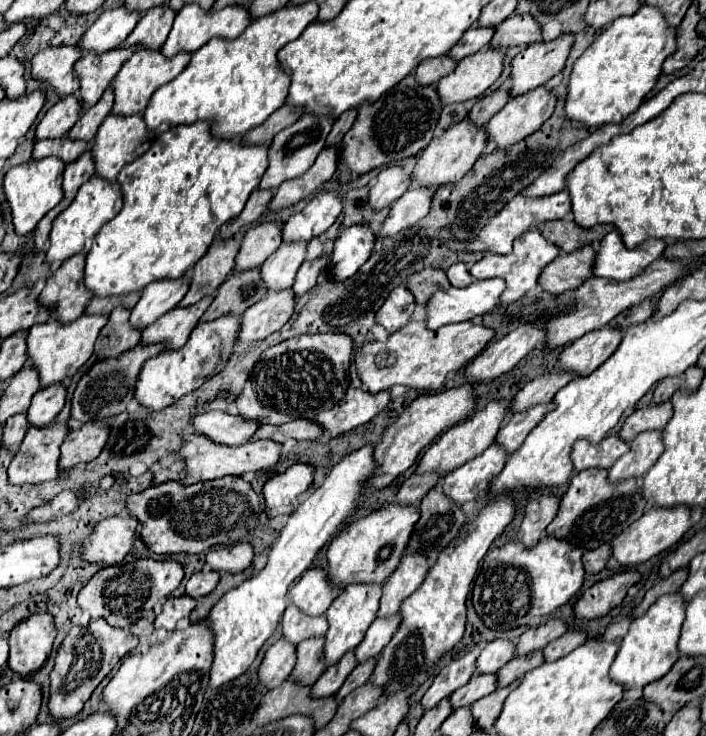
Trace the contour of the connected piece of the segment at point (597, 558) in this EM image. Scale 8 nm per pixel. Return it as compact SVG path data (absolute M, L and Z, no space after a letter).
M602 544L594 550L586 550L584 552L584 566L586 566L586 572L600 572L604 570L606 562L610 560L610 544Z

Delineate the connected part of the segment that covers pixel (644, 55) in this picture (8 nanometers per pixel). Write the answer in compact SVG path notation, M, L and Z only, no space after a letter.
M642 6L634 16L620 16L610 26L606 26L592 46L578 58L570 76L570 88L566 98L566 114L570 120L580 122L582 126L602 126L618 124L630 116L644 102L646 94L656 86L662 72L664 60L676 52L676 28L670 28L664 20L664 14L658 6Z

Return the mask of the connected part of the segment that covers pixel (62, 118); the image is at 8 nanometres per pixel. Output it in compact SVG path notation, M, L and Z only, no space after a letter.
M76 94L60 98L60 102L54 104L38 124L36 140L66 136L72 130L72 126L78 122L80 112L82 112L82 102Z

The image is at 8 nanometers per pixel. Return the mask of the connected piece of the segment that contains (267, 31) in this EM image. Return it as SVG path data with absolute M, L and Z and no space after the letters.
M316 2L288 4L274 14L252 20L236 40L212 38L202 50L192 54L190 64L172 82L160 86L152 96L144 110L148 130L162 134L170 126L210 120L214 136L240 138L246 130L262 124L286 102L290 88L290 76L280 70L276 54L318 18L318 10Z

